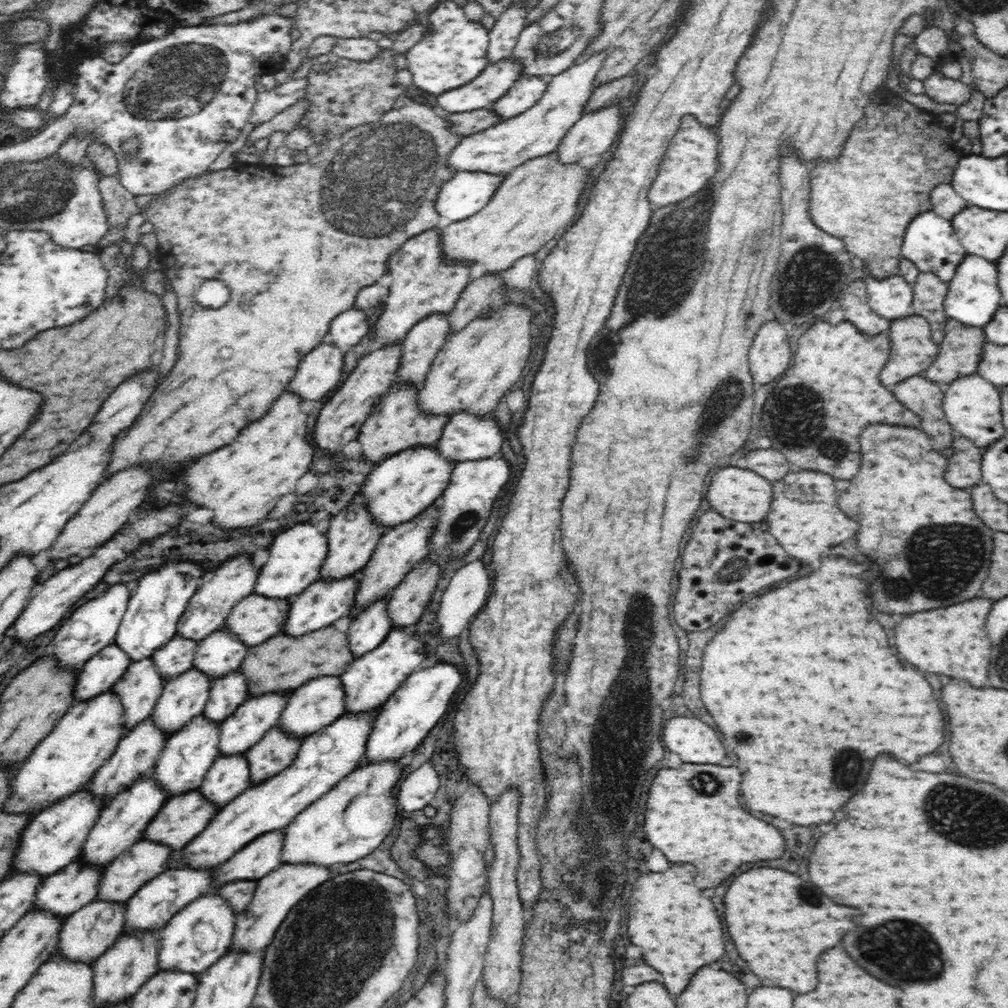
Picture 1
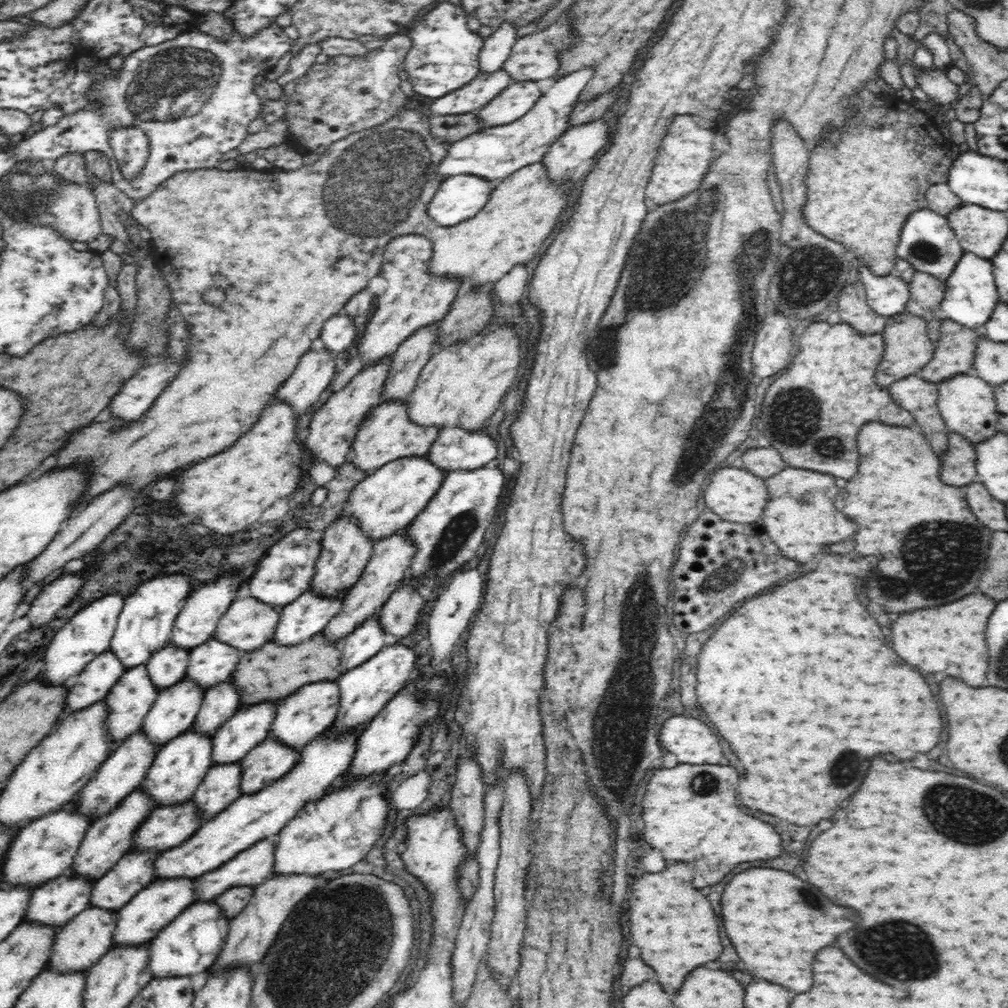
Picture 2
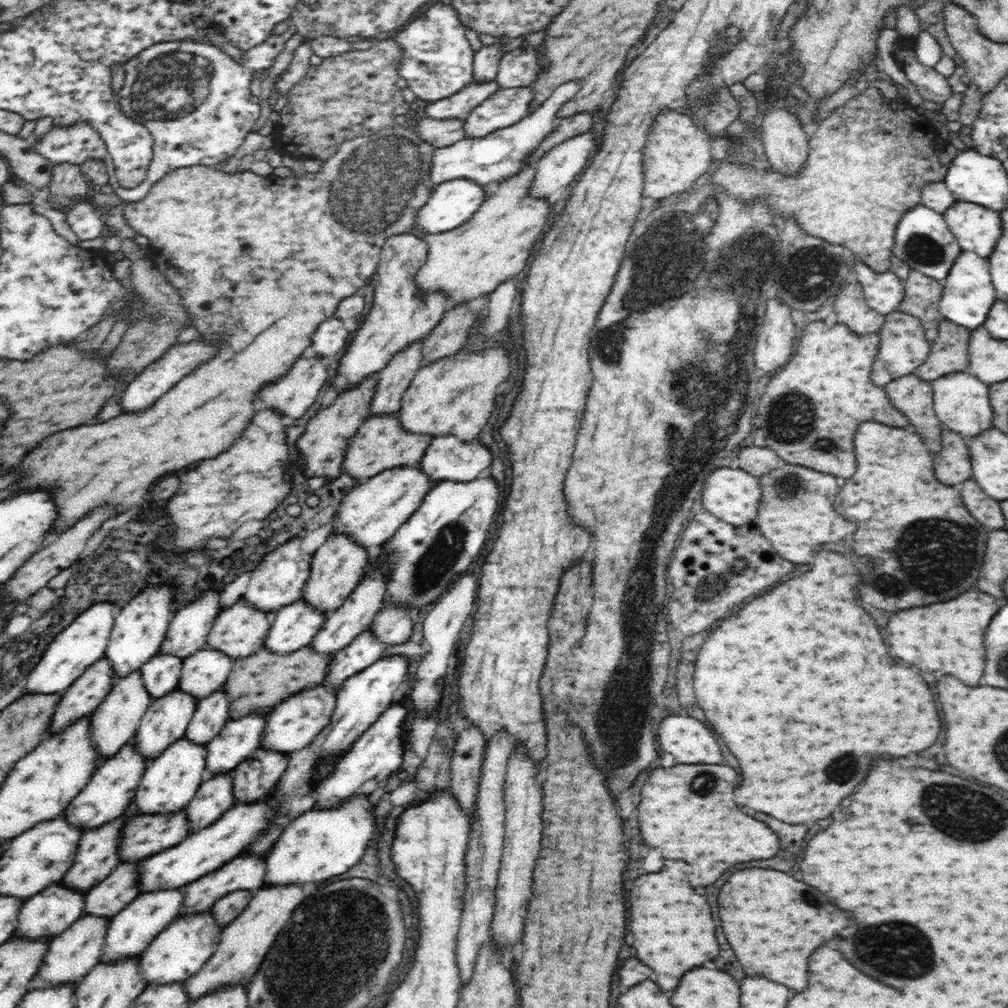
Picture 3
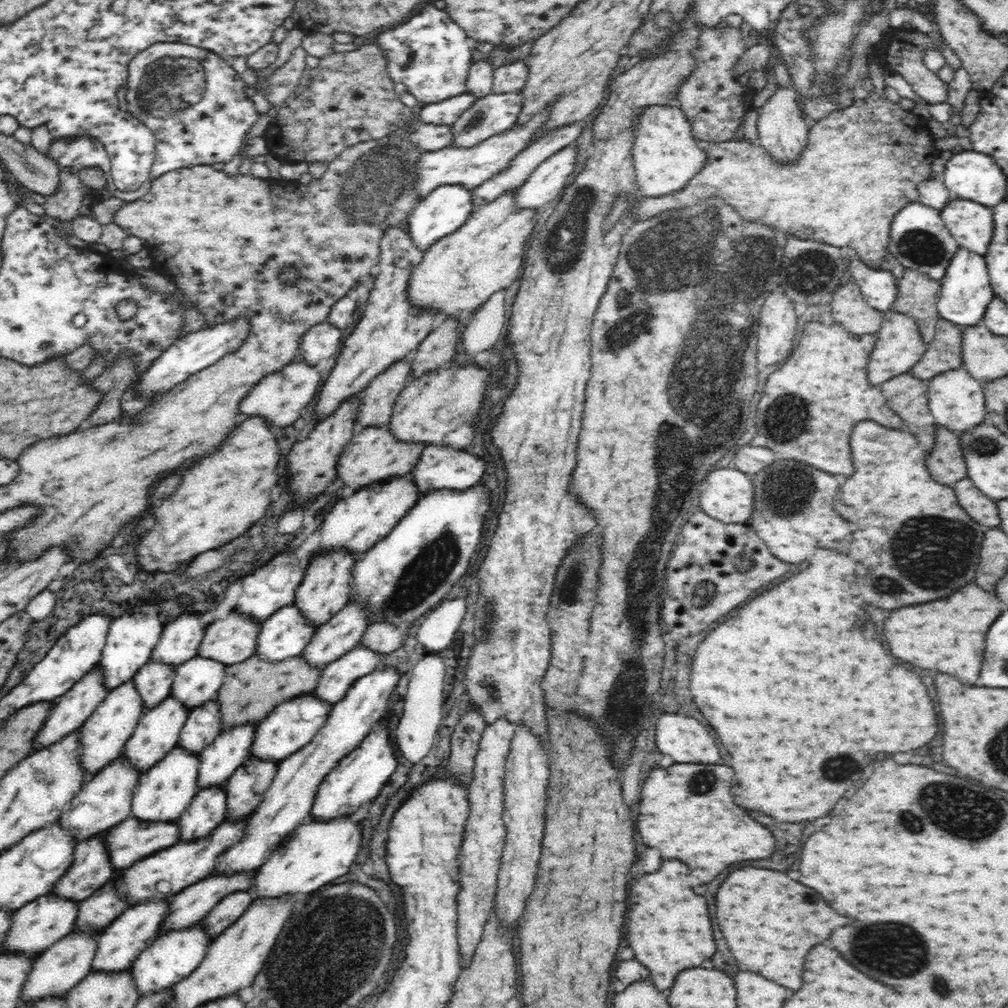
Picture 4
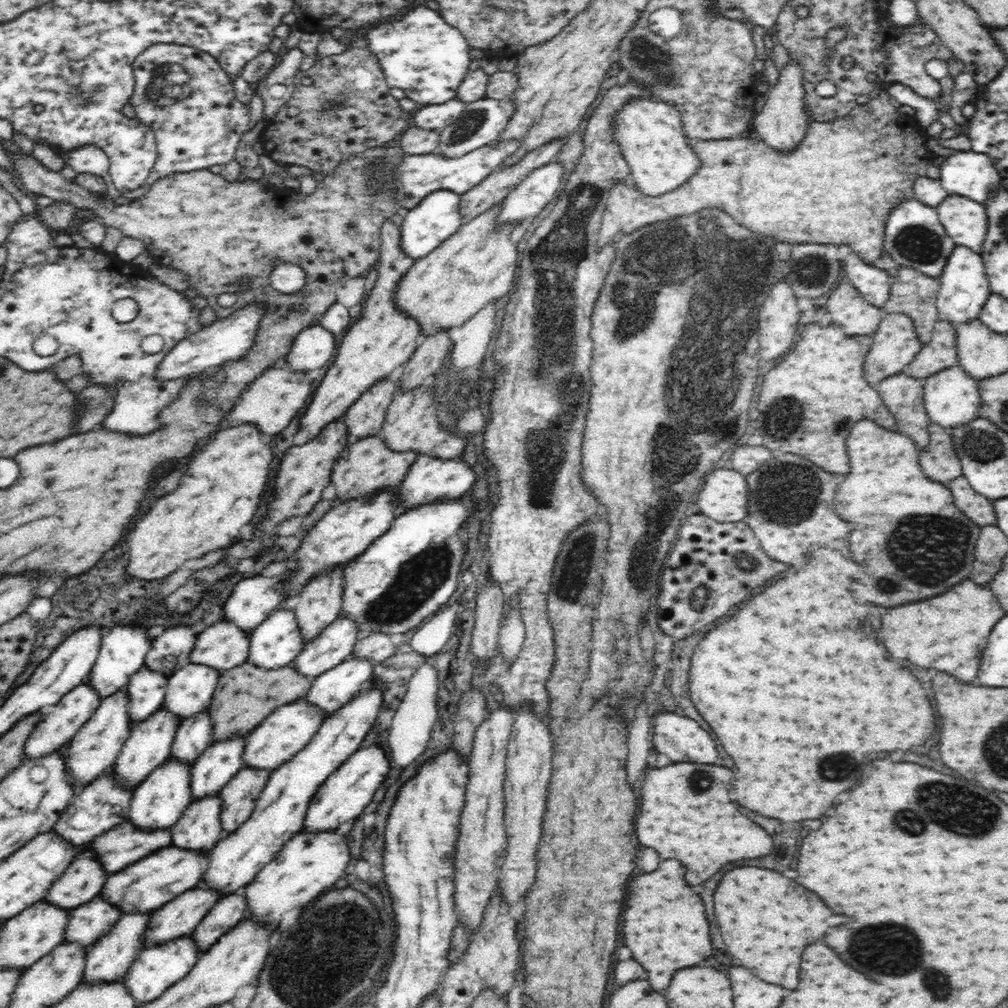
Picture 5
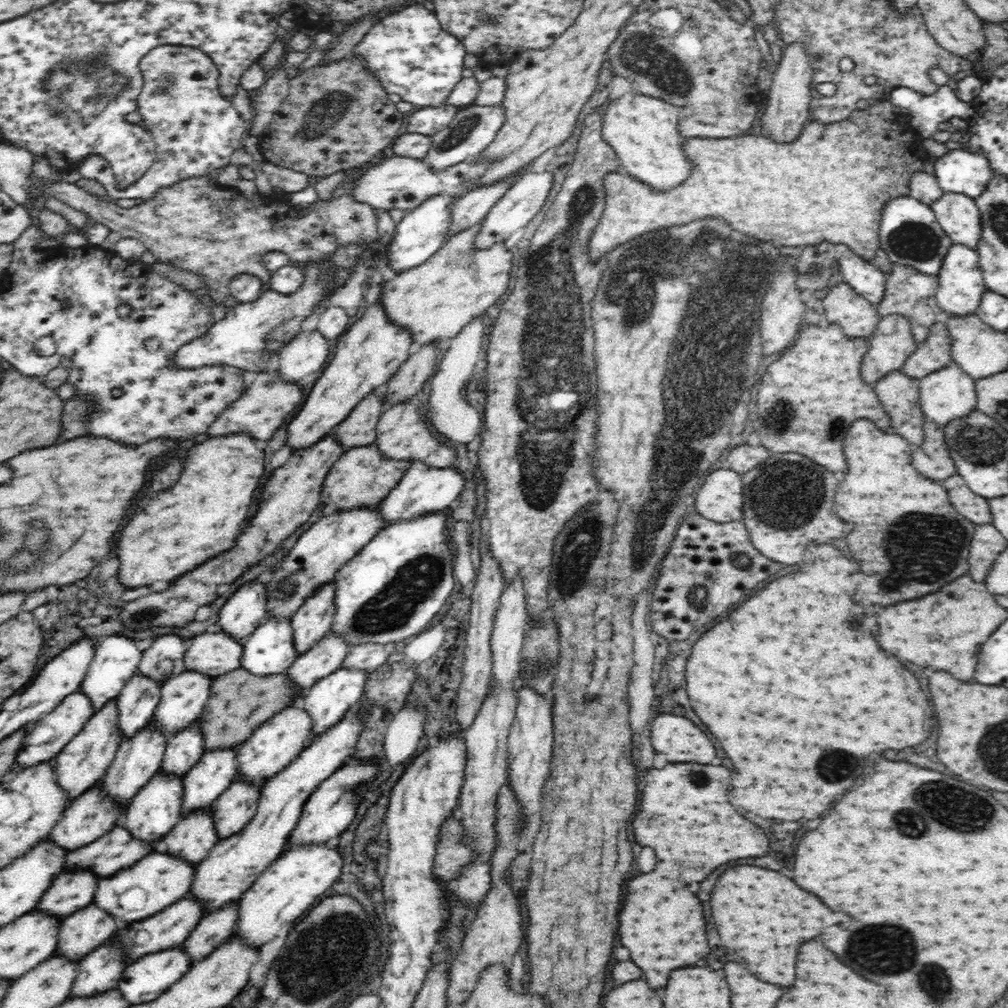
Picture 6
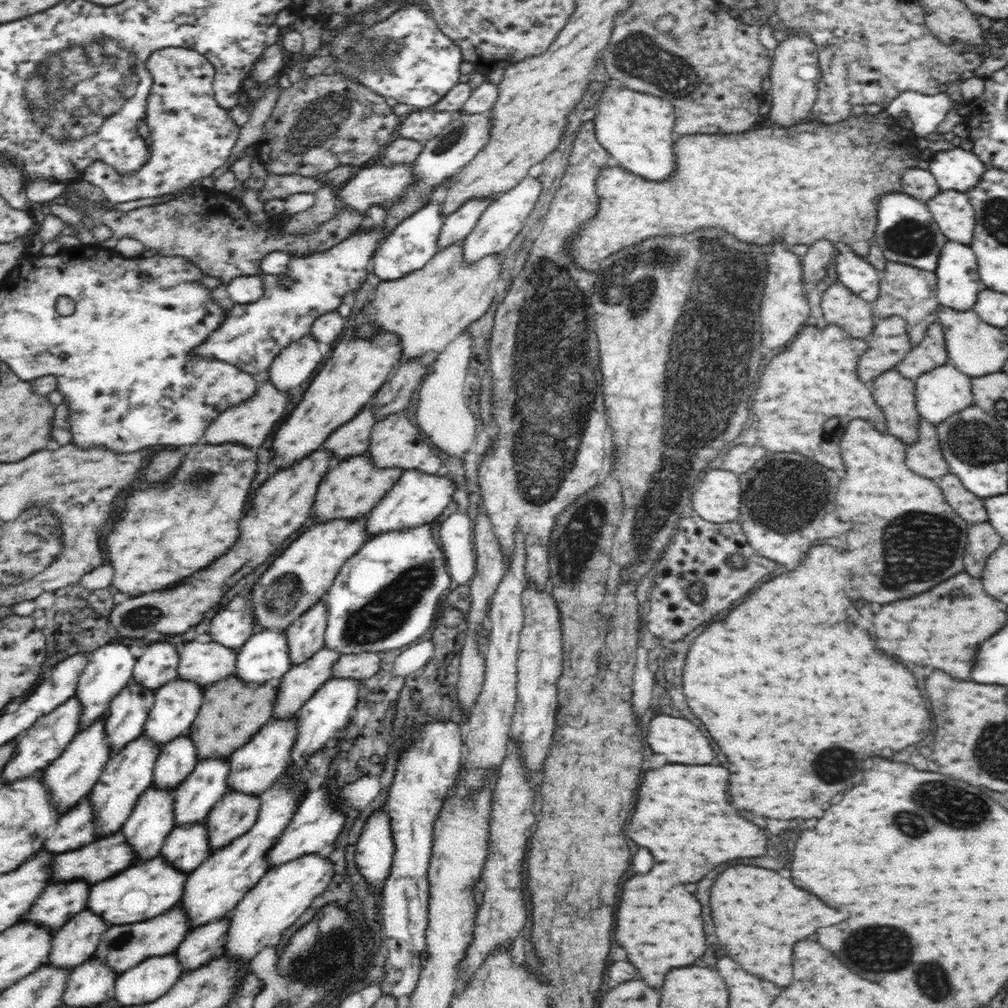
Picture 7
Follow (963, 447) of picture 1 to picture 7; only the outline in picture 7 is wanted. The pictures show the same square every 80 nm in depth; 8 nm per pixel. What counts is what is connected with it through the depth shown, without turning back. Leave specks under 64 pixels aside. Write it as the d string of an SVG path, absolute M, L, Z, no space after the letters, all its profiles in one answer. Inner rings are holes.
M921 417L918 438L906 450L906 466L926 478L938 478L948 474L948 464L942 458L935 424Z

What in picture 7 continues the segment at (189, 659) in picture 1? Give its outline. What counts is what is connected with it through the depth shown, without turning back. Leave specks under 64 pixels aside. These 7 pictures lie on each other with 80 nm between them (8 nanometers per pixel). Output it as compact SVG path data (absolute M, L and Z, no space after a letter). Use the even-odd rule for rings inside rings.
M130 682L126 688L122 689L109 706L109 713L105 718L106 742L111 748L112 754L122 750L126 744L136 740L142 735L143 726L148 718L150 709L155 701L155 690L148 690L141 684Z

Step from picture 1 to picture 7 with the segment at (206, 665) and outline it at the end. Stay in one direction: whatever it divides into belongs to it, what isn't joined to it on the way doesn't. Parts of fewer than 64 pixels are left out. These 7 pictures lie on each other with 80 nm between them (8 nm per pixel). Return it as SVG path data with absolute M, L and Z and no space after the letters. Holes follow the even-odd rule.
M181 678L166 682L155 690L155 701L150 709L148 718L143 726L142 734L154 744L168 744L176 740L178 736L184 736L189 732L190 725L198 716L204 696L204 686L200 686L189 680Z

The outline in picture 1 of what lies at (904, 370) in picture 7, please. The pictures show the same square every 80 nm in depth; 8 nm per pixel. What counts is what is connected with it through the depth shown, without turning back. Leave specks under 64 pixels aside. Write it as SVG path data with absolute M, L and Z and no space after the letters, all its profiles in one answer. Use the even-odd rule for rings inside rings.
M947 318L944 332L938 356L923 375L932 382L943 384L976 374L986 342L982 327L966 326Z

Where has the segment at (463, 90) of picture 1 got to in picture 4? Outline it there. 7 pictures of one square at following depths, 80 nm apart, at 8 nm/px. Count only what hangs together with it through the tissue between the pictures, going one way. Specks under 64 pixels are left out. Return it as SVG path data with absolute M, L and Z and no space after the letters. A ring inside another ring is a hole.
M465 91L460 95L447 98L442 102L424 106L420 112L419 119L428 124L451 125L474 104L476 99L478 99L477 96Z

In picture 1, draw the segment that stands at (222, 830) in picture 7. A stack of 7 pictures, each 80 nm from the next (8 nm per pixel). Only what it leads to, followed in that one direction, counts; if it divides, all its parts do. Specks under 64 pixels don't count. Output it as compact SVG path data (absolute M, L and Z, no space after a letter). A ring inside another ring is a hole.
M278 726L245 752L250 769L250 786L260 784L286 770L298 754L302 738L286 734Z

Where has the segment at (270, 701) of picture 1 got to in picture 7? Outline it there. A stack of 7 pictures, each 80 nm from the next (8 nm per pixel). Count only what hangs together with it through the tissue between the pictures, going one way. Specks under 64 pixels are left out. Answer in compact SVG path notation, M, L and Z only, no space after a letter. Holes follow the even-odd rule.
M206 758L199 761L194 770L181 782L173 792L174 796L174 822L175 826L187 826L196 822L205 822L210 810L216 802L220 801L229 790L227 778L230 765L226 758Z

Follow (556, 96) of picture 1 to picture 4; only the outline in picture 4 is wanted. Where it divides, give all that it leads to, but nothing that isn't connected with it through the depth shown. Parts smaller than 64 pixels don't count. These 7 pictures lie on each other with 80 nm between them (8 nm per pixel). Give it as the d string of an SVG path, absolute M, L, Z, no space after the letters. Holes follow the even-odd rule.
M552 102L541 114L536 114L528 123L514 126L510 130L486 138L484 142L480 142L476 146L462 148L450 145L434 152L425 152L418 157L414 171L414 189L417 192L417 198L419 200L426 198L432 190L440 186L459 185L472 191L484 182L490 181L501 170L508 168L514 157L526 149L530 142L534 142L533 134L546 123L550 110L552 110Z

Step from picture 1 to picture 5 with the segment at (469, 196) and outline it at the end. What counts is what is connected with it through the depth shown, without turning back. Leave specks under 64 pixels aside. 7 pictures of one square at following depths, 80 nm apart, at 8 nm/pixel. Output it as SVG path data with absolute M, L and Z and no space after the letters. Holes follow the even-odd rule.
M440 190L428 194L418 206L405 212L405 218L400 227L401 249L418 260L428 256L443 240L454 234L464 224L464 217L459 213L462 194L448 190Z

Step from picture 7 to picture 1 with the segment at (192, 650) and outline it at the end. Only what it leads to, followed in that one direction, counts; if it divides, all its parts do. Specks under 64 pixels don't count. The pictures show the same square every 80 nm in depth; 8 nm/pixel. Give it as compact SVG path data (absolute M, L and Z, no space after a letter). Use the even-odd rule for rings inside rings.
M253 593L241 598L226 617L223 630L248 647L281 634L292 599L268 598Z

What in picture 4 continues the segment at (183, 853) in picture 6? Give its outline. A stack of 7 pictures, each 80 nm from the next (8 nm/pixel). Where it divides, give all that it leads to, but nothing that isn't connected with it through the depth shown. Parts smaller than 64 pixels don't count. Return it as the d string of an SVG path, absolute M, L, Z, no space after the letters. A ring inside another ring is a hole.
M225 785L199 789L177 821L179 841L194 842L208 838L214 828L227 818L227 801Z

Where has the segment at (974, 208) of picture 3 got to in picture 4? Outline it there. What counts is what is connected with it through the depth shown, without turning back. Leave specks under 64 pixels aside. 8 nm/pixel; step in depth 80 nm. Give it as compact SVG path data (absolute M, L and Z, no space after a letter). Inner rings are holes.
M950 199L940 210L941 219L962 249L986 254L994 230L993 210L964 199Z

